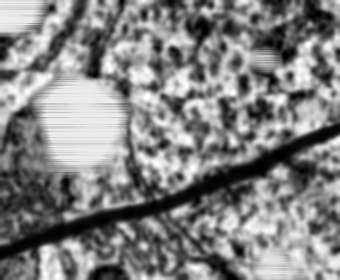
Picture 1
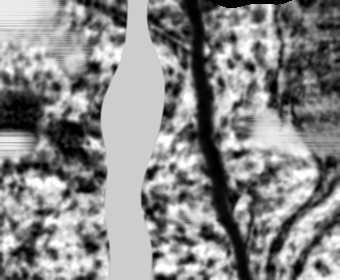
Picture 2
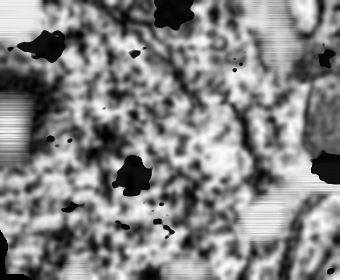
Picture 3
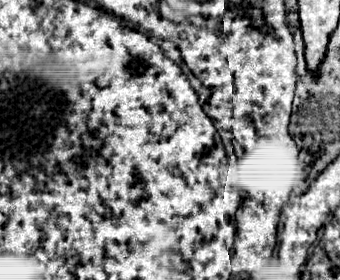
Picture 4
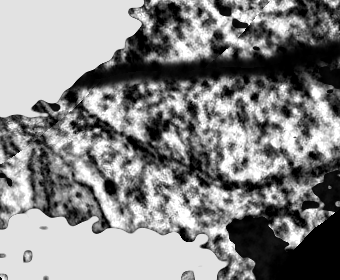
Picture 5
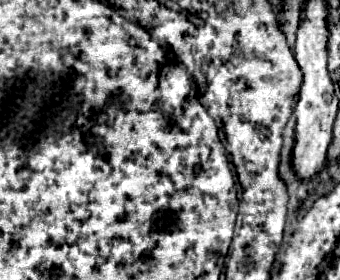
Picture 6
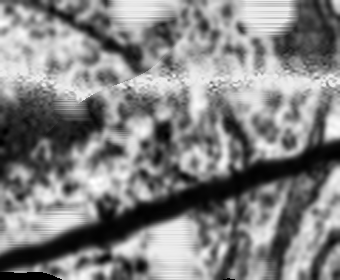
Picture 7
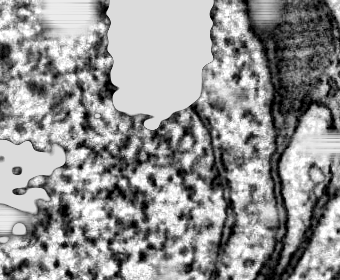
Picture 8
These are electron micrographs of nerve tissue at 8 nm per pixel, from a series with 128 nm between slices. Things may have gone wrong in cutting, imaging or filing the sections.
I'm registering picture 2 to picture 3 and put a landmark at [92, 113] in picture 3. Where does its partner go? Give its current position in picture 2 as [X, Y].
[84, 121]

